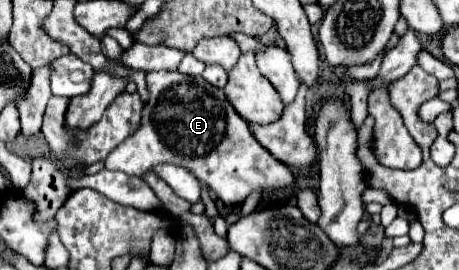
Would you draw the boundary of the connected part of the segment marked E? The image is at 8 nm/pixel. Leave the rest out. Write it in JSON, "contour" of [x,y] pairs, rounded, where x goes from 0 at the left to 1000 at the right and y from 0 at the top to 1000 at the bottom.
{"contour":[[[388,259],[322,267],[318,319],[327,363],[314,385],[305,474],[235,570],[235,630],[314,652],[322,622],[340,607],[383,607],[414,630],[440,681],[449,681],[488,763],[532,748],[549,704],[606,711],[641,674],[632,622],[610,607],[562,533],[540,452],[519,430],[488,333],[453,311],[440,281],[405,281]]]}

